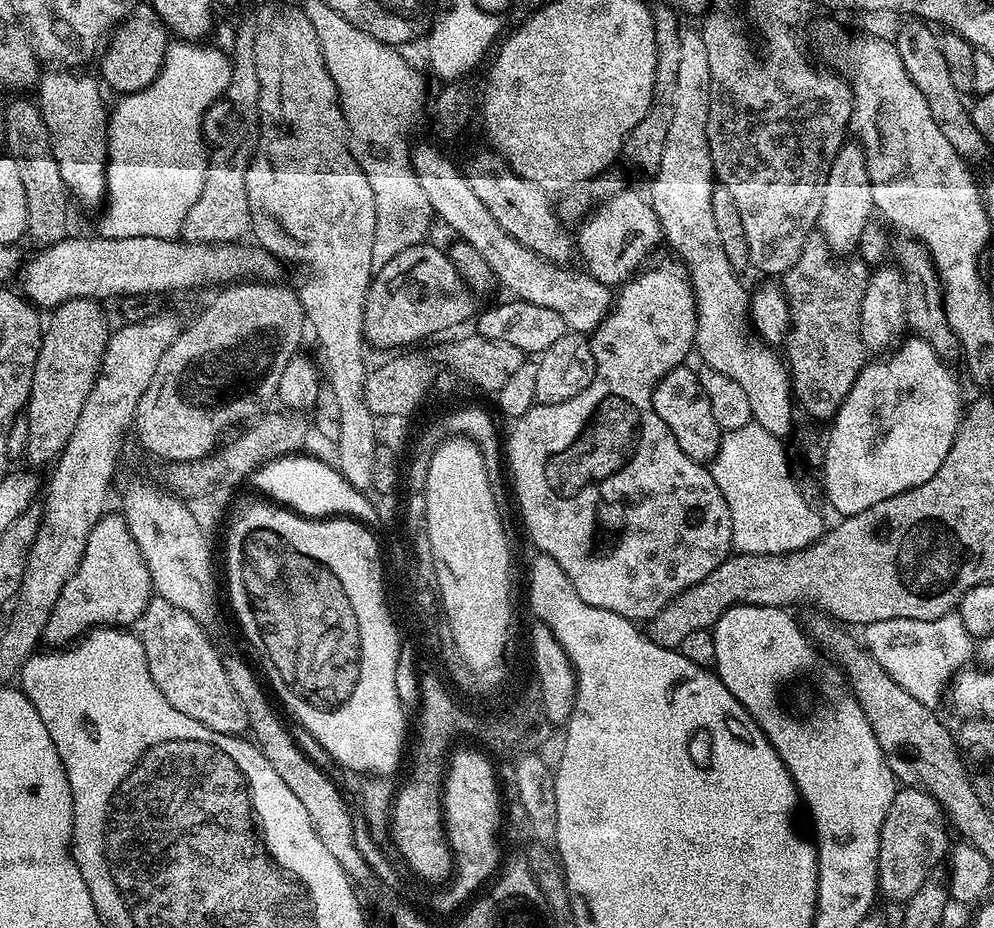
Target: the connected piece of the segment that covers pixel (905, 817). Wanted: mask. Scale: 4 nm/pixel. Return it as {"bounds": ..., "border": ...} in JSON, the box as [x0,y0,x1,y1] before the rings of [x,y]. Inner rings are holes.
{"bounds":[876,787,950,902],"border":[[[901,787],[897,791],[894,802],[890,802],[890,810],[886,810],[886,822],[882,822],[882,830],[880,831],[880,845],[878,846],[878,870],[876,871],[876,883],[878,892],[881,897],[884,896],[888,900],[900,900],[899,902],[907,902],[914,894],[918,892],[918,886],[922,886],[922,882],[926,882],[933,875],[932,872],[936,868],[936,863],[943,861],[950,851],[950,843],[948,844],[948,832],[950,836],[950,825],[945,817],[944,809],[941,808],[938,801],[929,792],[923,792],[921,788]]]}

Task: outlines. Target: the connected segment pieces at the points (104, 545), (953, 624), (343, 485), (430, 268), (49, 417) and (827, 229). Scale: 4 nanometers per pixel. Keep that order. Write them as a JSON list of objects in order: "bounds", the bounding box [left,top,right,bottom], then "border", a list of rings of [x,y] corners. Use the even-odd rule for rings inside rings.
[{"bounds":[42,514,154,646],"border":[[[106,514],[96,523],[94,530],[90,530],[90,538],[86,538],[86,550],[82,554],[82,562],[78,562],[78,570],[74,570],[70,582],[62,586],[62,594],[58,594],[58,602],[54,602],[54,610],[50,610],[50,618],[46,622],[42,637],[45,645],[67,646],[91,632],[93,628],[135,625],[148,603],[154,599],[150,570],[142,558],[142,550],[130,534],[123,515],[112,515]]]},{"bounds":[862,614,974,706],"border":[[[958,614],[938,617],[934,621],[890,618],[863,625],[862,632],[862,643],[878,666],[882,666],[882,670],[886,670],[906,694],[929,706],[936,706],[942,700],[946,685],[974,656],[973,637],[962,626]]]},{"bounds":[249,454,380,528],"border":[[[293,454],[280,456],[276,460],[267,460],[252,471],[249,483],[267,499],[288,507],[302,516],[309,518],[332,518],[339,516],[359,521],[365,527],[376,528],[380,516],[373,502],[365,491],[356,489],[348,480],[340,475],[335,465],[326,464],[322,460]],[[340,500],[350,500],[350,504],[340,504]]]},{"bounds":[364,242,477,350],"border":[[[431,242],[410,246],[390,258],[390,262],[379,265],[373,275],[364,303],[367,343],[376,348],[396,348],[392,350],[419,345],[416,343],[427,336],[436,336],[463,320],[471,321],[477,311],[475,295],[477,293],[464,283],[443,247],[435,248]]]},{"bounds":[24,298,110,464],"border":[[[92,298],[68,299],[51,313],[52,318],[41,333],[30,398],[24,411],[24,419],[28,422],[24,456],[34,464],[53,463],[64,451],[70,434],[80,421],[86,398],[96,384],[110,335],[99,304]]]},{"bounds":[818,142,874,253],"border":[[[845,142],[830,166],[830,174],[826,178],[826,190],[822,190],[822,210],[818,221],[819,235],[824,237],[828,249],[832,252],[855,253],[859,246],[859,238],[873,216],[874,194],[864,150],[855,142]]]}]

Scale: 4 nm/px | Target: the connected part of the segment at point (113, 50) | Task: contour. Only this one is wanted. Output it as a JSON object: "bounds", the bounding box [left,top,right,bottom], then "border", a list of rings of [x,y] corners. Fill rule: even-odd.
{"bounds":[99,2,170,94],"border":[[[142,2],[130,10],[130,14],[116,25],[107,37],[106,47],[100,60],[99,79],[105,80],[112,87],[113,93],[127,94],[141,92],[146,86],[158,78],[164,65],[166,50],[170,43],[170,30],[162,22],[162,18],[153,10],[151,3]],[[169,36],[169,37],[168,37]],[[108,44],[108,49],[107,48]]]}

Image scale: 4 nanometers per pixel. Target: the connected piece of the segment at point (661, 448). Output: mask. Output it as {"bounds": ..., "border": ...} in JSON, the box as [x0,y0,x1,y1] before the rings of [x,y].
{"bounds":[508,260,733,622],"border":[[[664,260],[656,265],[653,263],[647,270],[637,272],[631,280],[625,280],[619,285],[614,307],[590,336],[596,363],[596,373],[590,386],[586,386],[586,390],[574,394],[574,398],[566,402],[533,404],[532,409],[526,414],[515,417],[513,424],[516,425],[508,436],[508,468],[512,471],[512,488],[516,491],[516,500],[520,503],[520,516],[524,519],[524,528],[528,531],[533,546],[536,547],[535,551],[554,558],[554,562],[558,562],[558,566],[566,570],[566,578],[570,578],[574,590],[578,590],[578,598],[582,598],[582,602],[598,606],[602,610],[610,610],[614,614],[622,614],[633,622],[647,622],[653,616],[657,616],[675,596],[702,582],[702,578],[706,578],[710,570],[717,568],[723,560],[727,560],[733,551],[730,506],[726,506],[726,498],[722,498],[718,482],[714,482],[711,471],[703,463],[694,461],[681,446],[678,446],[677,439],[666,422],[658,416],[652,401],[656,384],[668,372],[683,365],[688,360],[686,359],[688,355],[693,355],[696,342],[696,299],[692,293],[692,284],[688,280],[688,272],[683,264],[672,260]]]}

